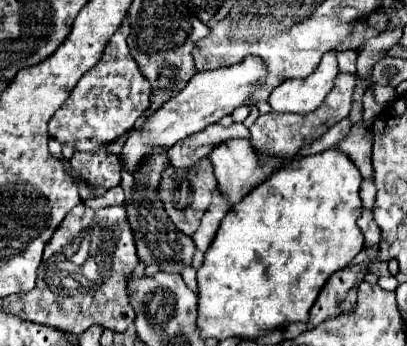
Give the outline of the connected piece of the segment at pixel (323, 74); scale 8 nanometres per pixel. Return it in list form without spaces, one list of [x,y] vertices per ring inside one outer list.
[[[336,52],[324,54],[318,70],[314,70],[304,80],[288,80],[282,82],[268,98],[268,104],[274,112],[294,112],[294,114],[310,114],[314,112],[326,94],[334,86],[334,78],[338,76]]]

